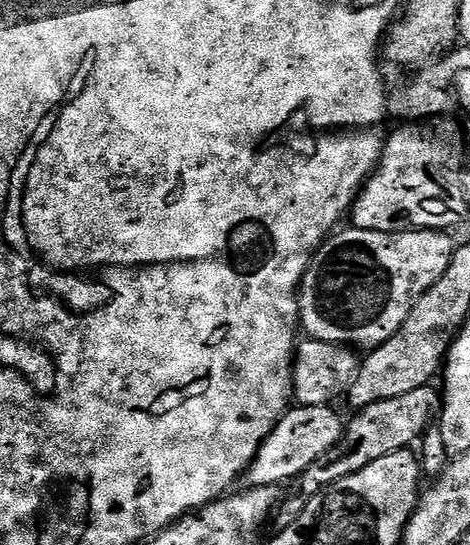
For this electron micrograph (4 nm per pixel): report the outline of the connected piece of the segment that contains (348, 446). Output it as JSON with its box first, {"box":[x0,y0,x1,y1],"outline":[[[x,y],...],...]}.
{"box":[276,385,440,528],"outline":[[[433,385],[412,388],[412,392],[404,392],[404,396],[368,404],[355,414],[358,415],[351,422],[349,419],[345,423],[340,441],[331,450],[324,452],[324,456],[320,456],[316,464],[308,464],[302,475],[289,483],[291,498],[281,499],[280,509],[276,514],[279,527],[285,528],[297,522],[308,499],[324,492],[324,488],[336,484],[336,480],[360,472],[360,468],[372,464],[372,460],[380,460],[380,456],[388,456],[397,450],[413,447],[430,424],[439,417],[440,394]]]}

